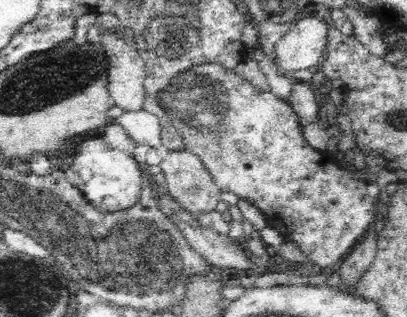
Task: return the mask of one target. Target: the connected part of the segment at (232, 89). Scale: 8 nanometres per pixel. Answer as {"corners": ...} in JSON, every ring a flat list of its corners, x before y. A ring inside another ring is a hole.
{"corners":[[212,63,203,64,184,71,172,83,173,85,168,87,168,90,164,93,163,104,164,108,168,110,170,117,172,117,172,120,175,121,176,126,180,128,180,132,184,134,184,148,199,155,205,167,214,176,214,181,220,188,220,191,232,191,238,197,256,205,265,216,265,219,268,219,270,224,276,226,276,229,280,230,283,236,290,236,290,238,296,240,296,243,300,245,302,251,307,255,307,259,310,259,321,267,327,267,330,264,340,261,348,253,348,250,362,237,362,234,370,227,371,223,373,223,373,219,377,213,376,199,368,194,368,190,370,189,369,183,358,181,351,177,351,175,348,175,346,171,340,170,338,164,336,164,336,160,334,160,332,151,316,151,312,149,301,136,301,125,298,123,298,118,292,106,286,103,286,101,274,96,272,92,257,92,251,83,238,77,233,71,228,71,224,67]]}

